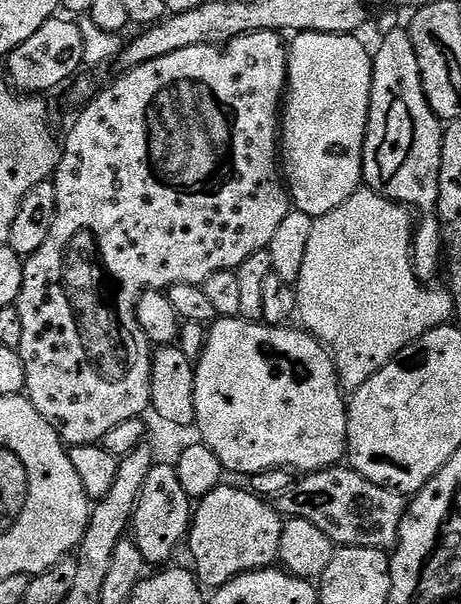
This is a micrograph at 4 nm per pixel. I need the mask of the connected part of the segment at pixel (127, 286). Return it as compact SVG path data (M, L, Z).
M257 30L251 34L242 34L238 38L232 38L229 42L208 46L193 46L192 48L180 48L168 56L160 56L156 60L148 60L148 64L140 64L136 68L125 71L121 75L123 78L116 79L107 90L102 90L99 94L97 91L83 105L87 106L83 108L82 115L75 120L74 127L70 130L70 135L64 138L62 159L60 160L58 169L54 171L54 177L52 179L56 188L56 220L52 220L52 232L48 232L48 240L44 240L44 244L40 244L40 248L25 259L22 268L22 291L16 305L20 312L20 320L24 323L24 337L20 339L17 351L18 355L22 357L22 363L24 364L24 376L26 377L25 397L29 398L31 404L36 408L36 412L40 412L40 416L44 416L44 420L48 420L48 424L52 424L52 428L59 434L67 447L92 444L93 442L101 443L102 438L108 436L108 432L112 432L112 428L116 428L116 424L124 424L124 420L142 418L150 410L150 359L152 357L152 343L146 337L146 330L138 322L138 297L140 297L142 291L160 290L166 292L169 291L170 287L177 286L180 282L187 282L193 286L201 286L204 280L208 280L208 276L212 276L212 272L220 272L221 270L237 271L238 266L244 264L244 260L248 260L248 256L252 256L256 252L269 247L272 236L276 236L276 228L280 228L284 216L290 214L292 209L290 191L280 169L280 107L284 102L286 73L288 72L288 60L290 59L287 39L284 40L282 38L285 37L277 30Z

